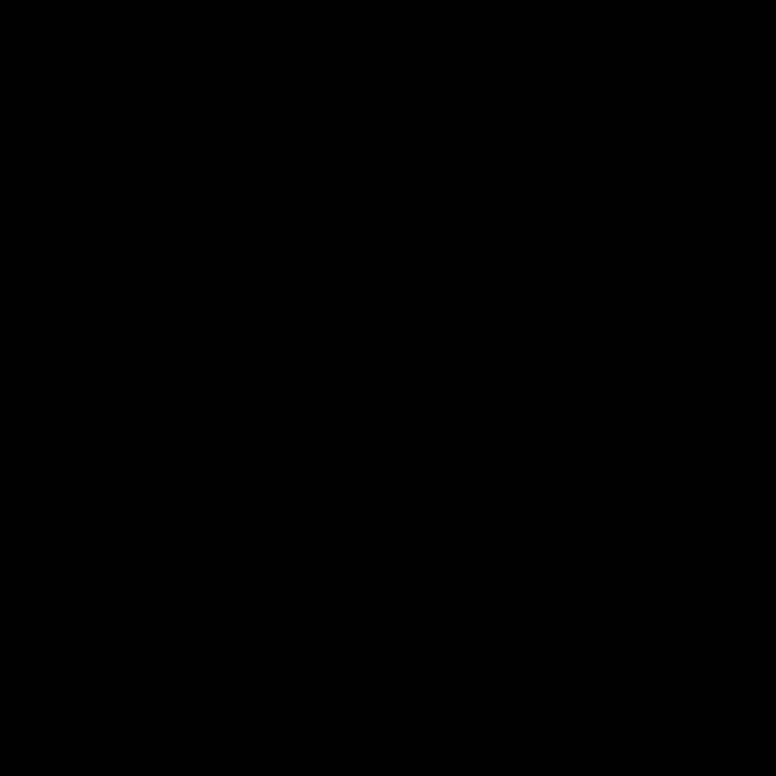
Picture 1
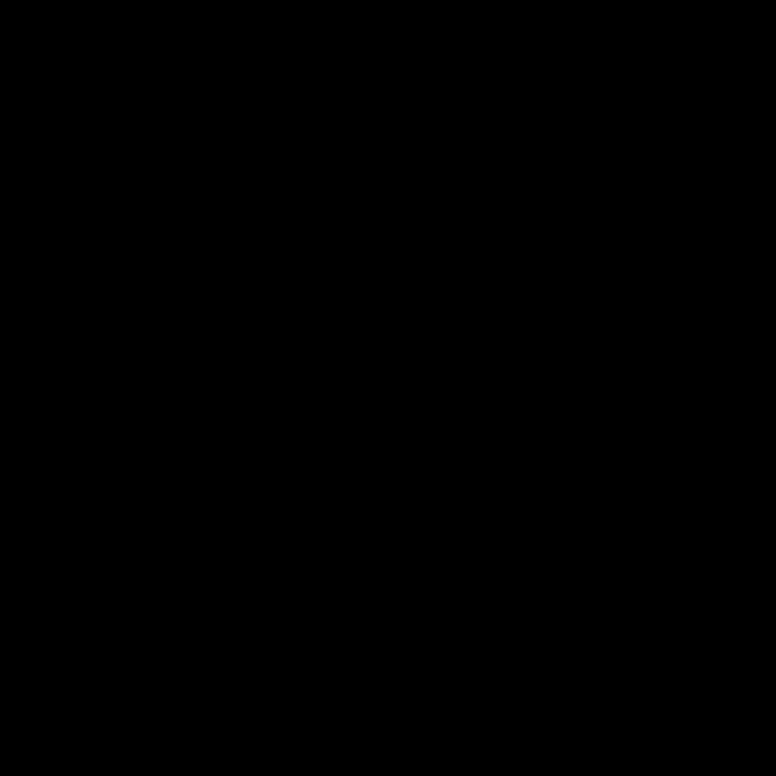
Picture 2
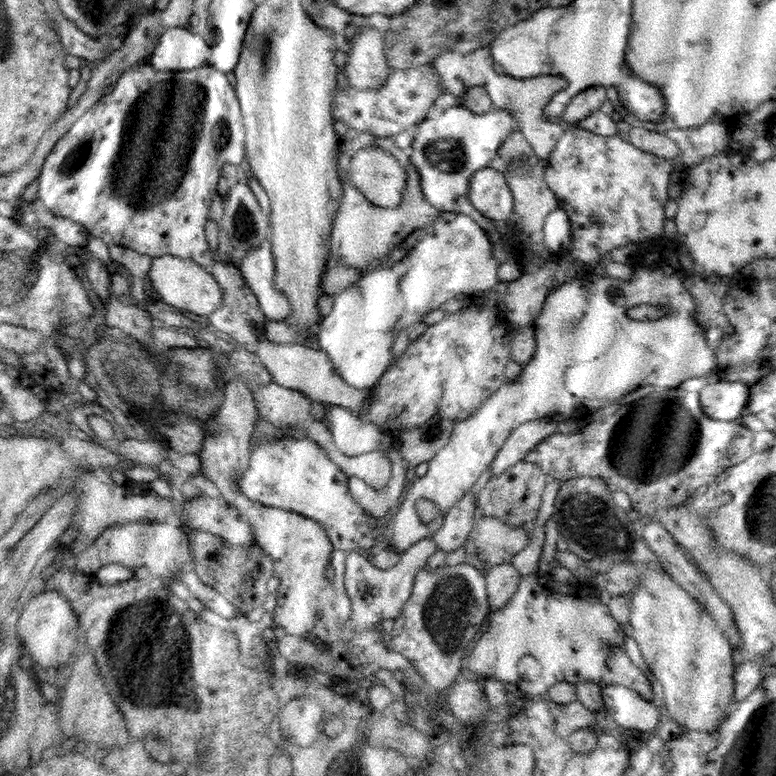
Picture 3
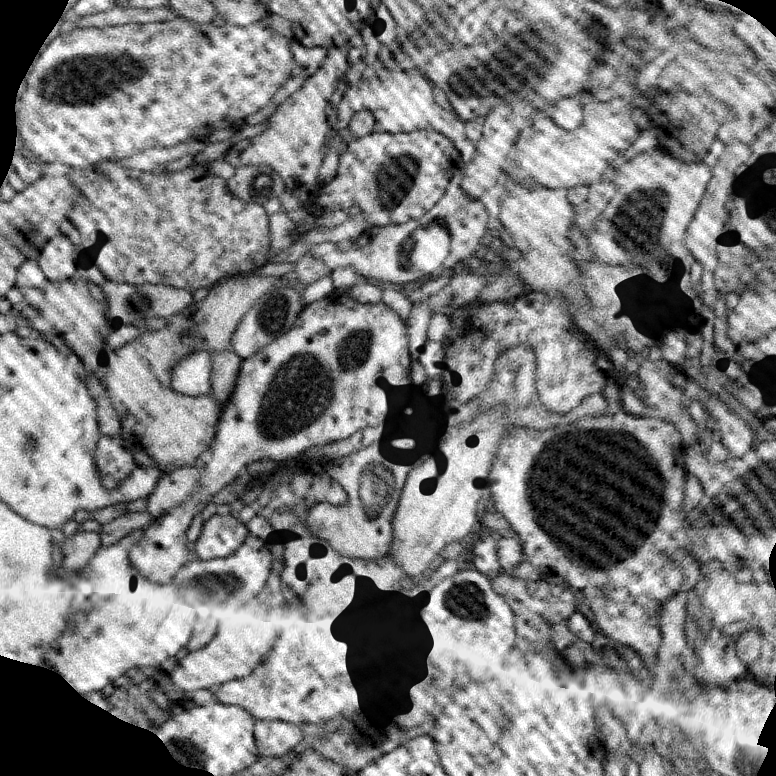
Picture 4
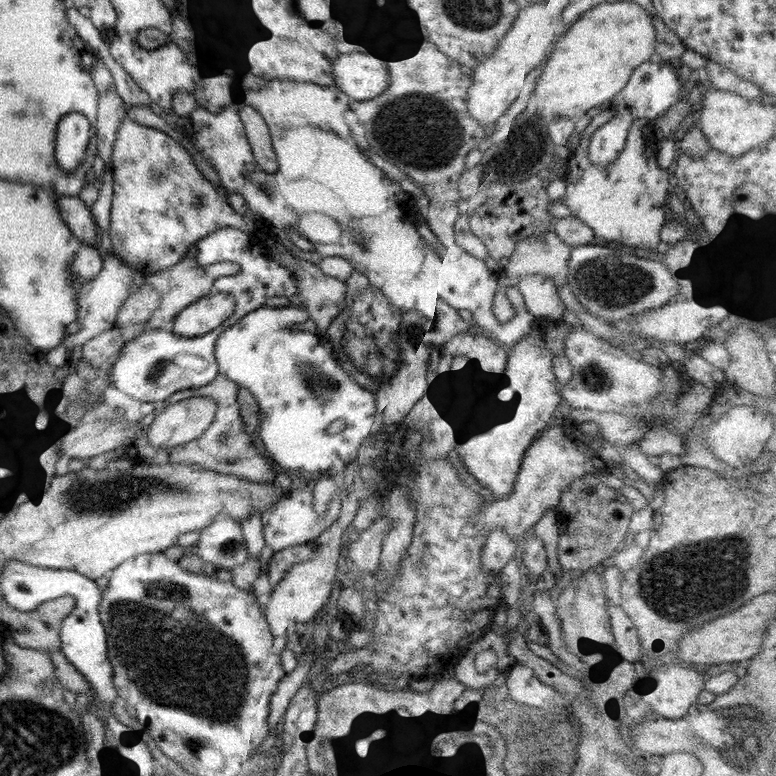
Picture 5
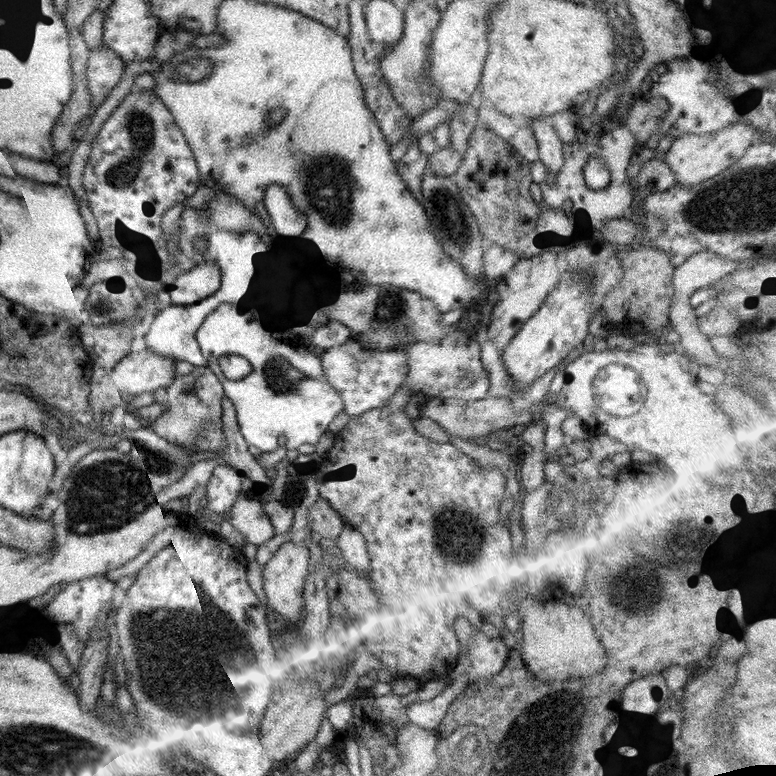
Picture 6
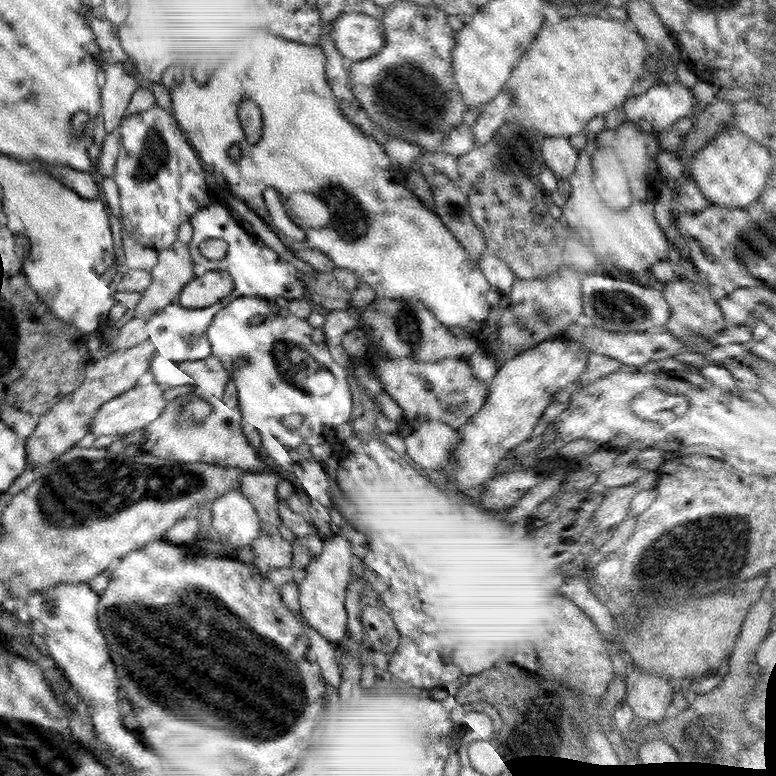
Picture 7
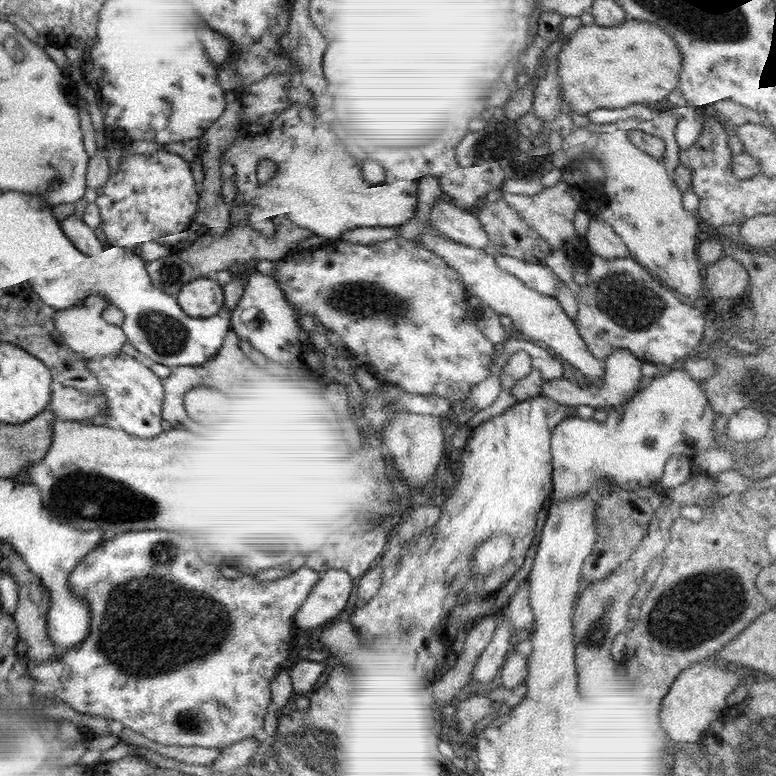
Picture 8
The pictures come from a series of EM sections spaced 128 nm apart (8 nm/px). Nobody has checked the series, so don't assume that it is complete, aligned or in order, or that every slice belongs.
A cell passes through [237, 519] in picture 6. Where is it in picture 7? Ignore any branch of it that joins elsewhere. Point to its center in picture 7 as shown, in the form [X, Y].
[272, 551]

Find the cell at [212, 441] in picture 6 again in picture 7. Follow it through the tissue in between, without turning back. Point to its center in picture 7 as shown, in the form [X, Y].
[216, 438]

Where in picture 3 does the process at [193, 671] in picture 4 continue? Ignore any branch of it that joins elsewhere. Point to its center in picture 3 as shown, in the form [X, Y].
[526, 99]

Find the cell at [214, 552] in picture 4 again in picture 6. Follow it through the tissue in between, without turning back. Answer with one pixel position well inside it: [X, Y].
[204, 280]

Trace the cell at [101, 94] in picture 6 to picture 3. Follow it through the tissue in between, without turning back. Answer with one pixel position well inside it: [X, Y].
[659, 145]

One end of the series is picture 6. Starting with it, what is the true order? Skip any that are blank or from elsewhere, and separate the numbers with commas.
6, 7, 5, 3, 8, 4

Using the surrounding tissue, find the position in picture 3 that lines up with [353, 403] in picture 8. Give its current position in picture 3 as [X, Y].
[374, 319]

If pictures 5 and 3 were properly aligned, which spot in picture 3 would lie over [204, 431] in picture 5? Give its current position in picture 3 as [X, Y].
[371, 203]

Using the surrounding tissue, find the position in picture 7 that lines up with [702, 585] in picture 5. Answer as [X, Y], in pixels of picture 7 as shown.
[698, 568]

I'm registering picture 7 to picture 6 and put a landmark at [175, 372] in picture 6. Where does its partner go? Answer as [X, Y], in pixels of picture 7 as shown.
[192, 394]

